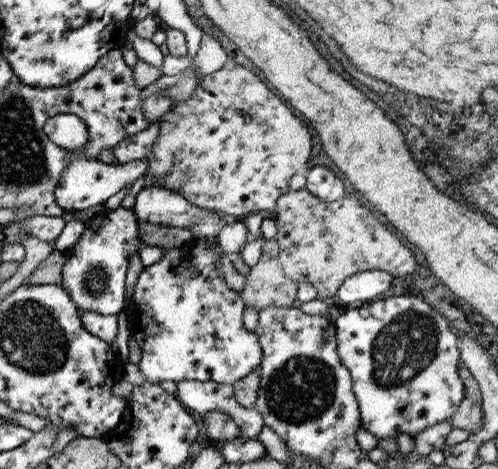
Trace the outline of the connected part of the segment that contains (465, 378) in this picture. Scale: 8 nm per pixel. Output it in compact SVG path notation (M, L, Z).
M458 362L458 375L464 388L463 399L448 421L452 428L460 428L471 434L477 432L482 425L480 392L475 380L471 378L472 374L460 362Z

